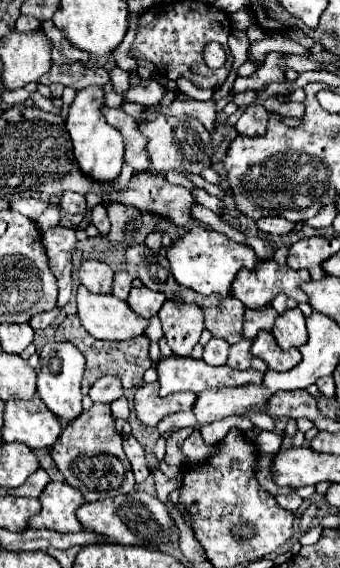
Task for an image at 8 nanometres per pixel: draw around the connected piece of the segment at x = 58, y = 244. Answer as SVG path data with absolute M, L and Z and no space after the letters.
M54 227L42 235L50 271L58 279L58 305L66 305L72 297L72 251L76 245L74 233L76 231L68 227Z

